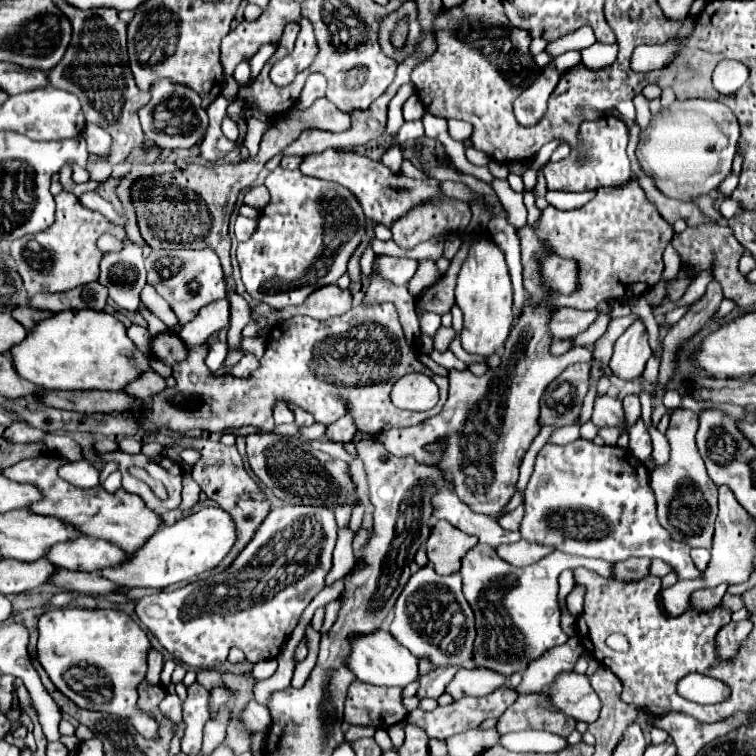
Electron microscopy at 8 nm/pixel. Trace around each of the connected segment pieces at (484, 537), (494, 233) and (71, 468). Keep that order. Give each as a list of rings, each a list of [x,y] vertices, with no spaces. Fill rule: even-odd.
[[[440,490],[432,498],[434,514],[428,521],[430,531],[434,529],[439,520],[448,520],[452,526],[460,528],[466,534],[472,534],[478,538],[482,544],[490,546],[500,546],[500,544],[512,544],[520,540],[518,532],[504,530],[496,520],[472,512],[454,492],[450,490]]]
[[[496,216],[488,222],[488,232],[492,240],[500,246],[500,250],[506,256],[506,264],[510,268],[512,276],[512,286],[514,286],[514,318],[518,320],[524,302],[526,302],[526,292],[522,286],[522,264],[520,264],[520,240],[516,236],[516,230],[504,216]]]
[[[86,460],[66,462],[60,466],[58,474],[79,488],[90,489],[100,485],[100,472],[94,466],[90,466],[90,462]]]

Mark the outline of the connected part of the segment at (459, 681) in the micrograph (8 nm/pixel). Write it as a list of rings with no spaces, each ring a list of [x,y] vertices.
[[[460,668],[452,682],[446,686],[446,692],[460,700],[462,696],[486,696],[496,688],[504,686],[506,676],[490,668]]]

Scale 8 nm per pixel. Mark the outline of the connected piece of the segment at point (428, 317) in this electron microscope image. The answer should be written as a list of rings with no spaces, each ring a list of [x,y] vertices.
[[[414,302],[414,308],[416,308],[418,320],[420,320],[420,332],[428,334],[428,336],[434,336],[434,332],[440,328],[440,316],[436,316],[432,312],[422,312],[418,308],[418,302]]]

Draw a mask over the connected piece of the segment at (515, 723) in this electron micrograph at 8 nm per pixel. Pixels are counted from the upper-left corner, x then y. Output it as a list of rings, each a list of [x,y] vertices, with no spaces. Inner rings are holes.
[[[546,690],[534,696],[518,696],[518,700],[498,718],[496,730],[500,734],[516,730],[546,730],[566,738],[576,728],[576,722],[570,716],[560,716],[548,708]]]

